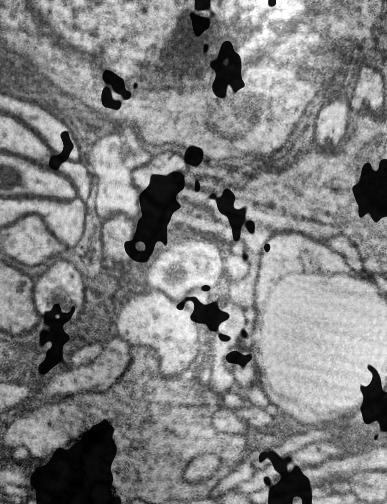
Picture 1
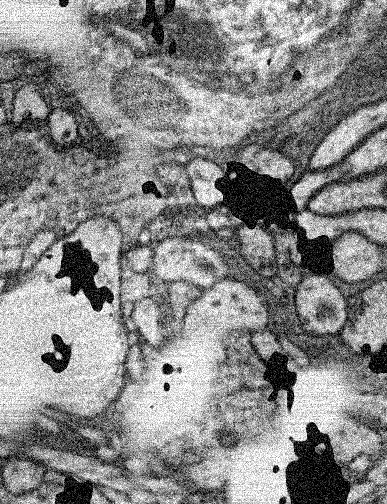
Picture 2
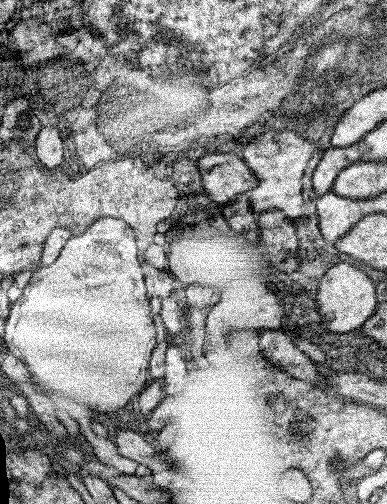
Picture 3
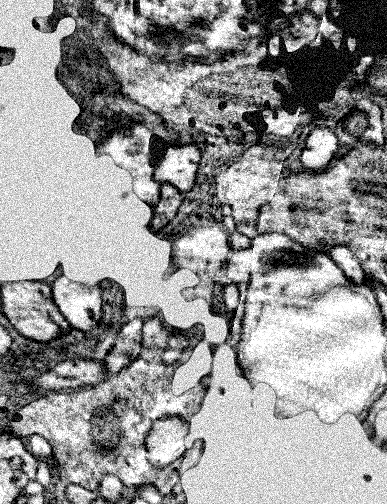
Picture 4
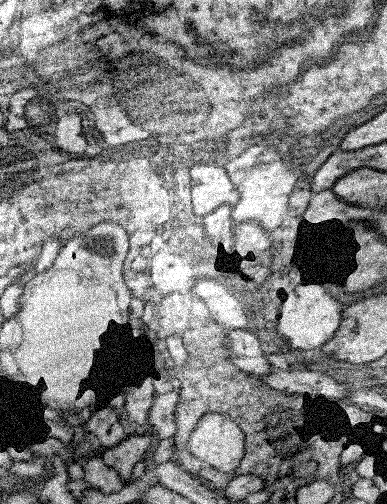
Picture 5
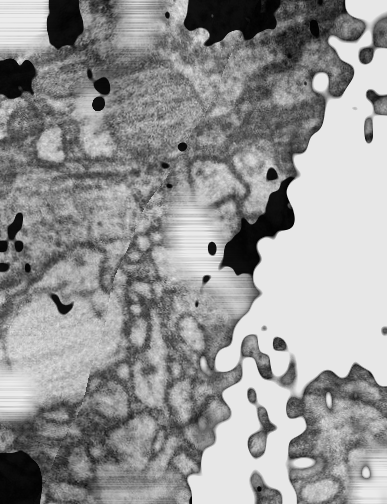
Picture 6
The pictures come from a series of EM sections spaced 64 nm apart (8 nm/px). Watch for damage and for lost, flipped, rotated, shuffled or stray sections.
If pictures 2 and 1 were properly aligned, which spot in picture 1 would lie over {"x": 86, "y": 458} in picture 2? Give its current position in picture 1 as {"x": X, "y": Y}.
{"x": 307, "y": 466}

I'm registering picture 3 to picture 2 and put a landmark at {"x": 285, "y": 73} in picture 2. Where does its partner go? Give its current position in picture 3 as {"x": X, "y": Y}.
{"x": 289, "y": 55}

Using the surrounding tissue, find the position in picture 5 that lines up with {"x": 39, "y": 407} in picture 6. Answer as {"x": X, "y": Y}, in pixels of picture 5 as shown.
{"x": 53, "y": 405}

